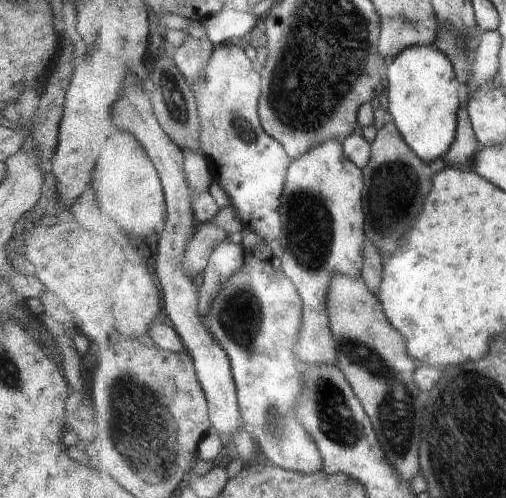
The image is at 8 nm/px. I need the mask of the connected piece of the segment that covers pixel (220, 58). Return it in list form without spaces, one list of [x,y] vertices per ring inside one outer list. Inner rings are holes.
[[[224,43],[219,44],[215,47],[215,53],[213,54],[213,59],[205,70],[205,74],[198,78],[195,82],[191,82],[193,85],[193,91],[195,92],[195,97],[197,100],[199,115],[201,118],[202,132],[201,132],[201,151],[208,161],[208,166],[210,167],[210,172],[212,173],[214,183],[218,183],[224,190],[229,194],[232,199],[233,208],[239,214],[239,217],[243,220],[246,228],[249,228],[252,232],[262,236],[267,244],[274,243],[274,241],[280,241],[284,234],[283,225],[283,194],[286,188],[287,176],[292,166],[293,160],[288,154],[287,148],[279,141],[276,140],[274,136],[270,136],[266,129],[263,127],[263,121],[259,113],[260,99],[263,93],[263,75],[261,67],[252,62],[252,59],[248,57],[248,53],[244,51],[242,47],[244,43]]]

